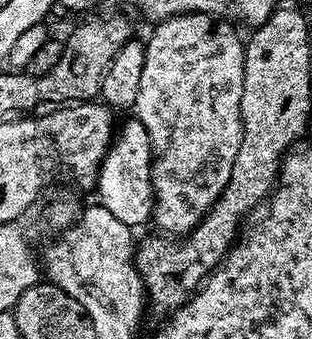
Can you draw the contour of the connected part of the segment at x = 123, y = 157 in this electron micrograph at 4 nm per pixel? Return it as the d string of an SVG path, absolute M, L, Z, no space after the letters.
M130 117L125 124L120 124L115 138L109 144L109 152L103 157L101 169L97 173L95 192L100 206L107 209L123 225L134 229L140 228L140 223L149 223L153 213L153 154L147 129L136 117Z

